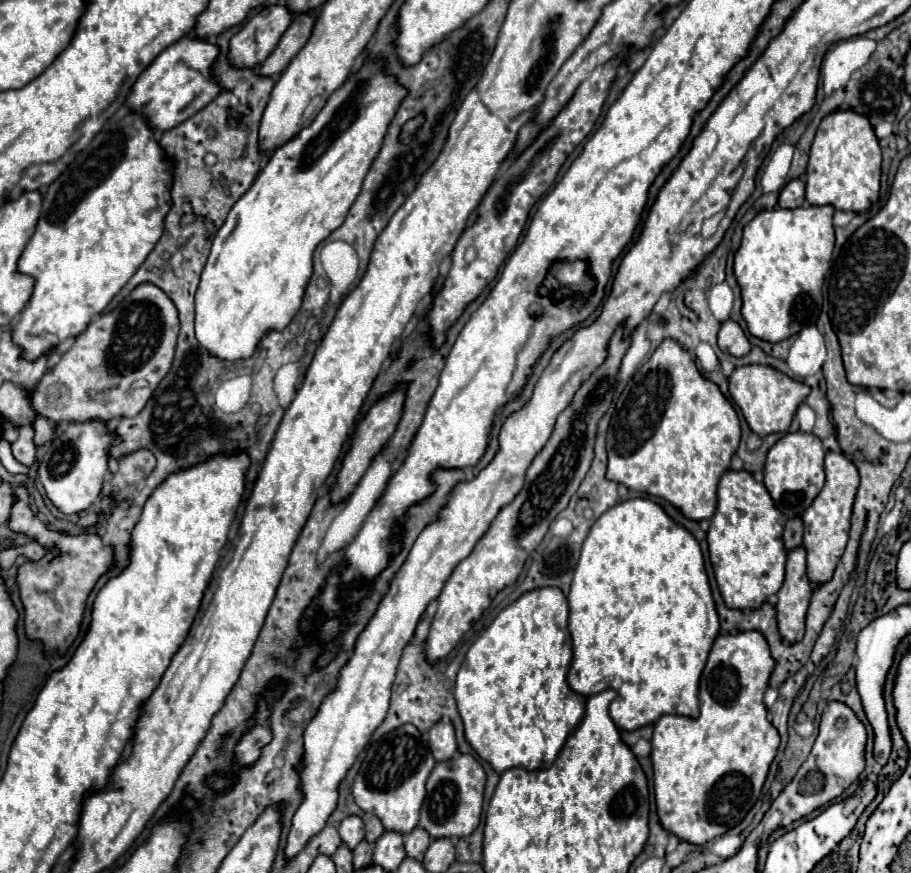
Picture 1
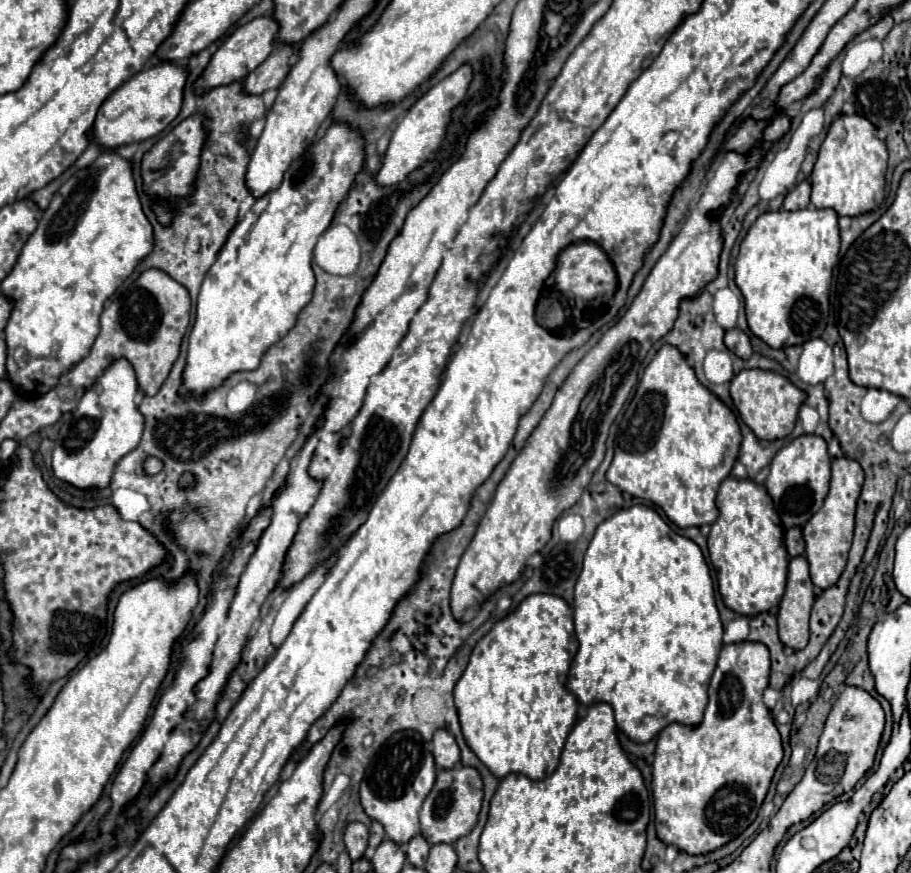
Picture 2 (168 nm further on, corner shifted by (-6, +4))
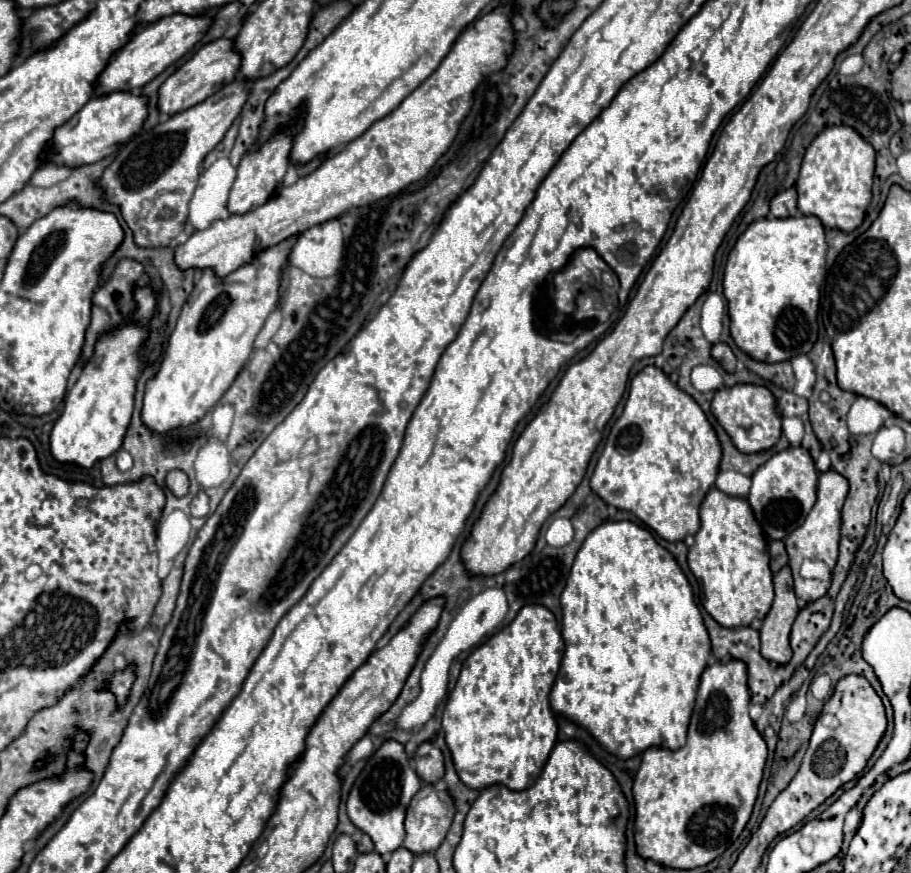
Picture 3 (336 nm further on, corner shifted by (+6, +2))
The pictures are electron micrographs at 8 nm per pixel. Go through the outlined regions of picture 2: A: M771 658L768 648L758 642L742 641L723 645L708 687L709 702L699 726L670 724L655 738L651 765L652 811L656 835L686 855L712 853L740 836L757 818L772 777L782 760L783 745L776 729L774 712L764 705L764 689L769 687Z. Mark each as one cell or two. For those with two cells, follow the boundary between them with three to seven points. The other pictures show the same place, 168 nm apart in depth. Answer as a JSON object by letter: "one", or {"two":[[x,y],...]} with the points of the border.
{"A":"one"}

